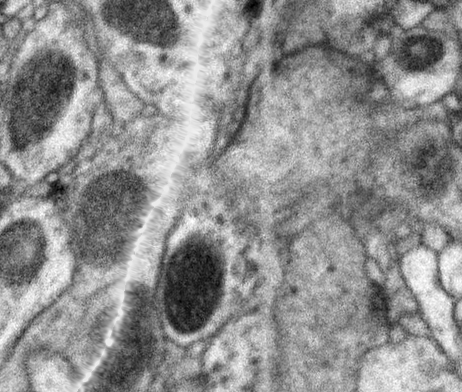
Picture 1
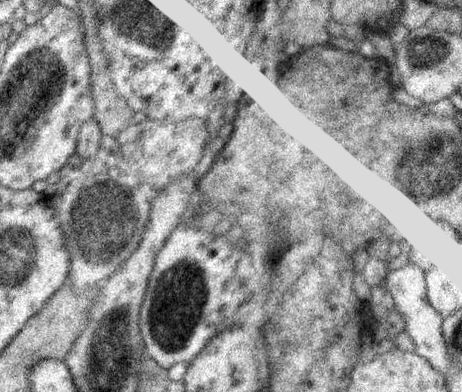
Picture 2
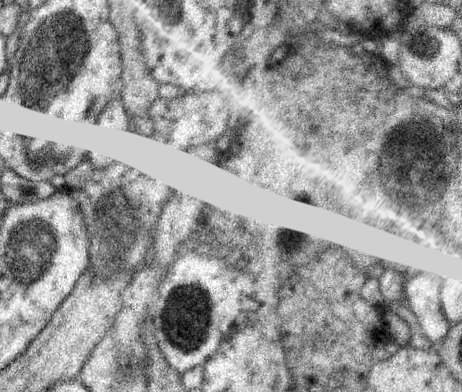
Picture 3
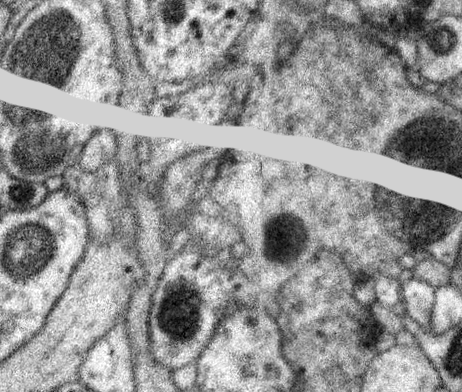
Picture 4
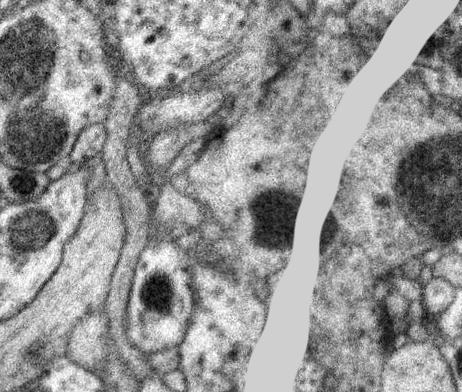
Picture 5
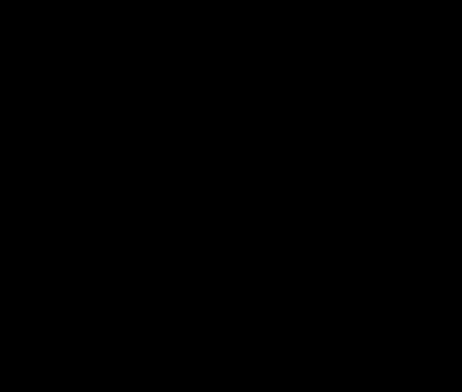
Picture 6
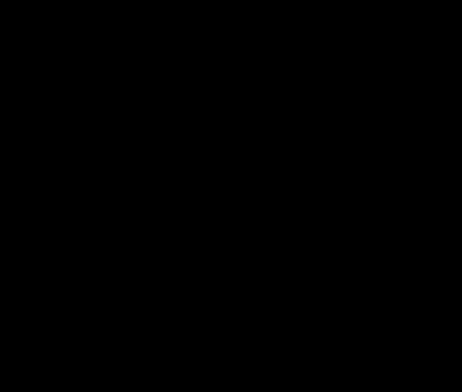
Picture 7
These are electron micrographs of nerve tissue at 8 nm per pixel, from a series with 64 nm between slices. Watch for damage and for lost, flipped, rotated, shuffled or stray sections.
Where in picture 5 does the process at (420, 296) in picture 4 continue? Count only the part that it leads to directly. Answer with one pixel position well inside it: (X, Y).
(440, 295)

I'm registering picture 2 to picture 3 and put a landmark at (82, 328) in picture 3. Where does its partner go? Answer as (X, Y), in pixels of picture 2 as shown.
(71, 318)

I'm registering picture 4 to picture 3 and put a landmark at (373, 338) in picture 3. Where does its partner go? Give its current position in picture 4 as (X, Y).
(367, 335)

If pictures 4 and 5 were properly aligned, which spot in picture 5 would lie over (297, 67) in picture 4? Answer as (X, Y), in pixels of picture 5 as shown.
(285, 80)

